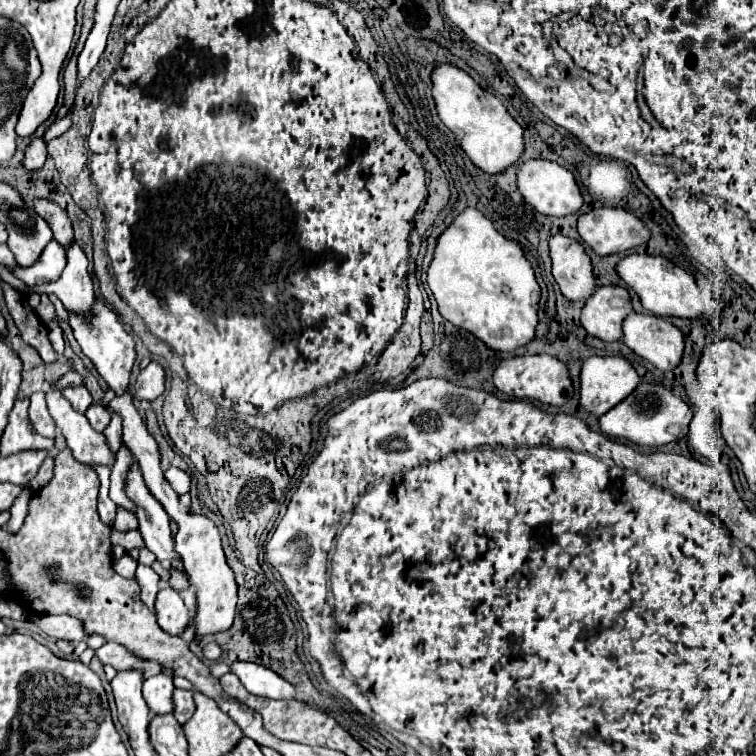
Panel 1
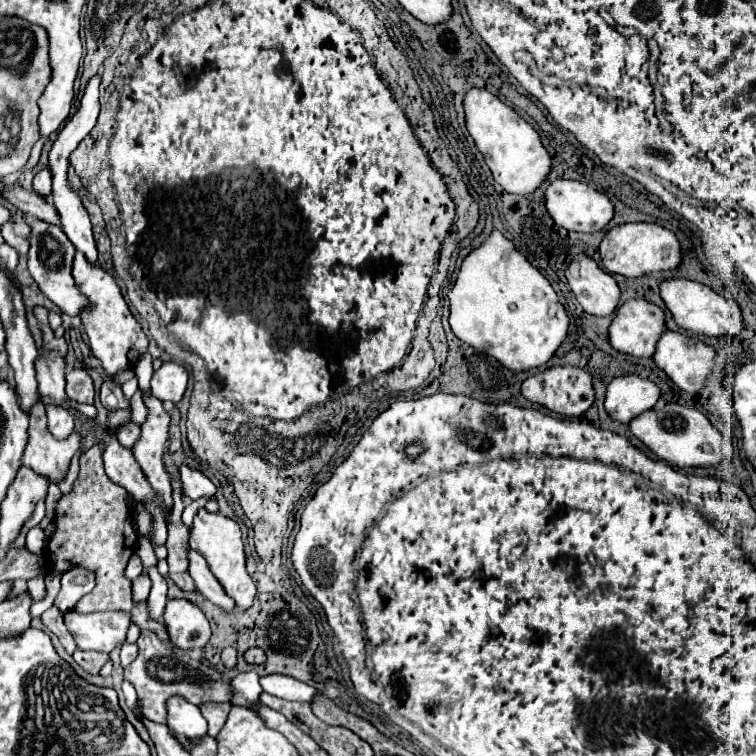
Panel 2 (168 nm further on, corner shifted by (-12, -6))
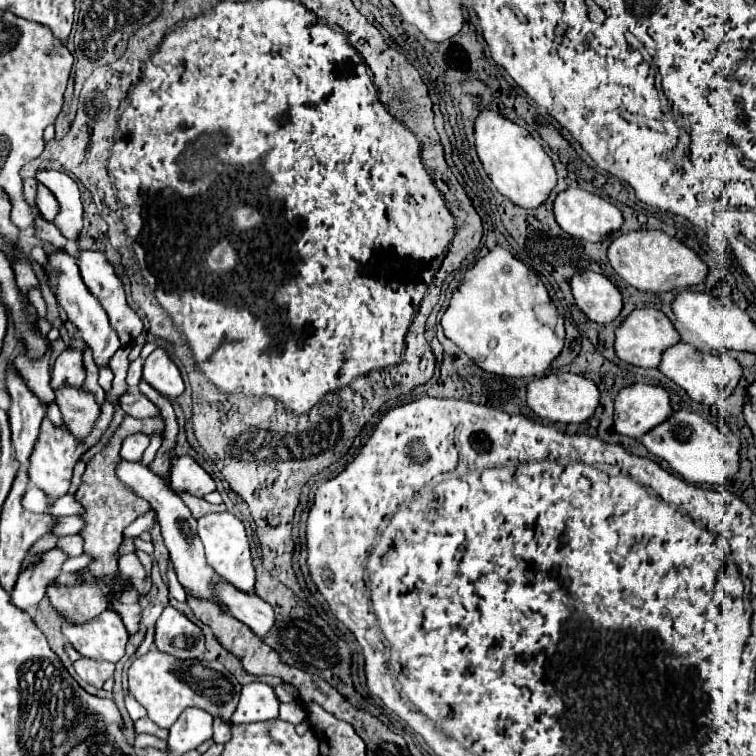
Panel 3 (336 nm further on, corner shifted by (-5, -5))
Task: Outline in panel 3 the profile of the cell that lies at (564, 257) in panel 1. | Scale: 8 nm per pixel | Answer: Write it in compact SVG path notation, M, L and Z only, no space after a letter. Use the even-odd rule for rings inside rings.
M583 271L573 275L571 291L575 297L577 307L595 323L611 323L621 307L621 293L619 289L601 273Z

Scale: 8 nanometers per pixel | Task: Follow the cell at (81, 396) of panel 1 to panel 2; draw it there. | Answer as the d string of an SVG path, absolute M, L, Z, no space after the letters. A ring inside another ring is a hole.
M72 368L66 372L66 394L76 402L94 404L94 384L84 368Z

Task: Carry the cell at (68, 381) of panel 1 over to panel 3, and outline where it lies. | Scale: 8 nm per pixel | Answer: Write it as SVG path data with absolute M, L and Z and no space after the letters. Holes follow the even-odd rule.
M127 391L125 395L121 395L117 399L117 405L131 417L137 417L137 419L145 419L145 417L155 417L159 415L157 407L139 391Z

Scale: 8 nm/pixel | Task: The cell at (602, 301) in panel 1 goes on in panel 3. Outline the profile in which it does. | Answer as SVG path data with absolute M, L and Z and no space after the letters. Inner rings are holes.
M643 307L643 309L633 309L621 325L615 329L615 353L621 361L637 367L657 367L661 361L661 351L667 349L669 345L677 343L679 335L673 327L673 323L653 307Z

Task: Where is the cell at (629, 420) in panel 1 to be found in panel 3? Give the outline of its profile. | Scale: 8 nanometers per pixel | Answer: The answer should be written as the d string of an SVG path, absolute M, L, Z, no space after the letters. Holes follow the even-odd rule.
M683 409L671 413L665 423L659 423L651 431L647 431L641 437L641 443L647 447L649 453L665 459L669 467L689 483L719 485L725 483L725 479L729 479L731 475L735 475L739 469L739 437L731 431L721 433L715 425L699 417L697 413L689 413Z

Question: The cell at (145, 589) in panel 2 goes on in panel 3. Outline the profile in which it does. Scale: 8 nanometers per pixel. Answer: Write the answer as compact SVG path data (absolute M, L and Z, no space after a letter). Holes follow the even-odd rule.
M57 611L59 621L61 621L61 631L65 635L65 639L83 655L83 657L91 657L91 659L105 659L111 663L117 663L123 653L125 653L125 643L129 639L129 633L125 631L125 625L121 623L121 615L117 615L117 611L103 611L103 615L97 615L89 621L83 623L69 623L61 611Z

